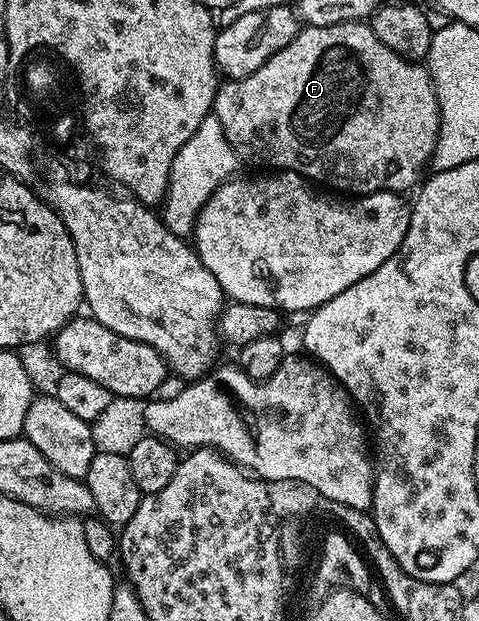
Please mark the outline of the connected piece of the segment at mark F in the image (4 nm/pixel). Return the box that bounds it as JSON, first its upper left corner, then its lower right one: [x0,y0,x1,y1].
[212,21,440,195]

